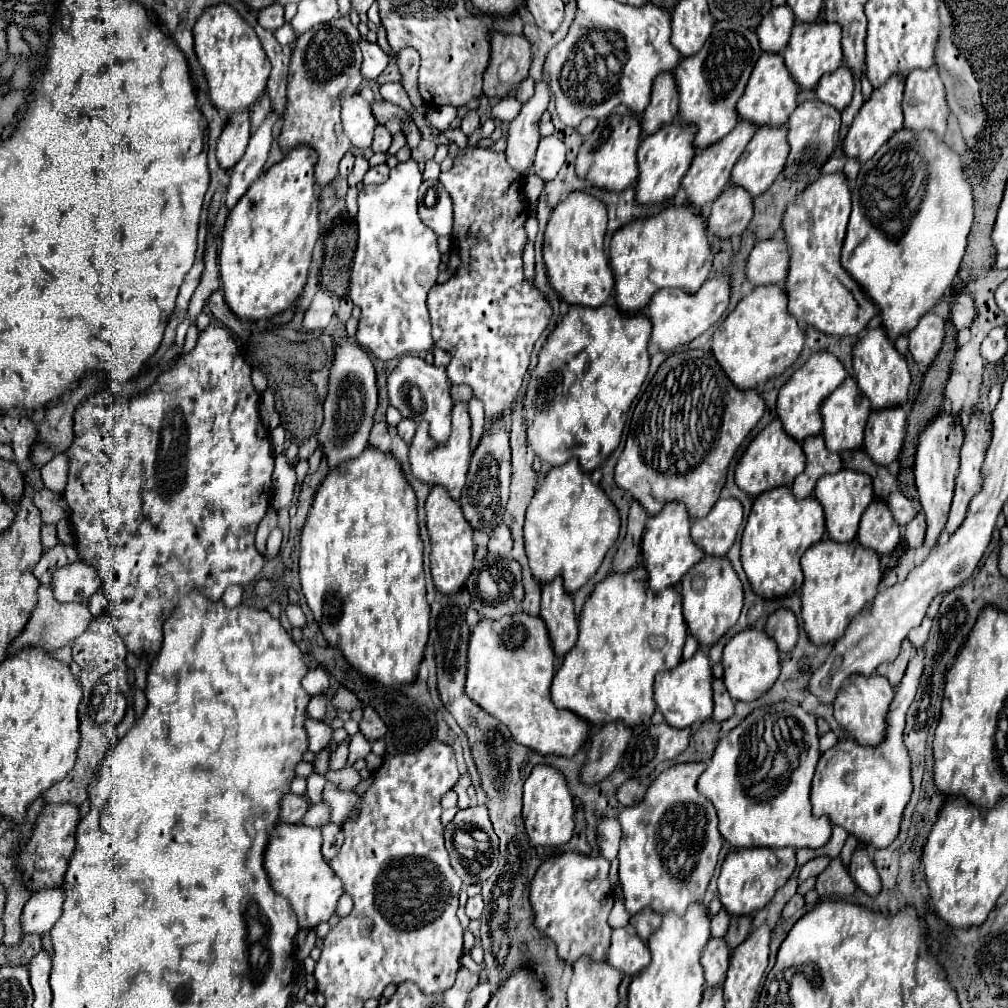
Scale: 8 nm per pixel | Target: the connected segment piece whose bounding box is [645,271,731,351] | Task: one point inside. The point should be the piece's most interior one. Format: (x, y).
(677, 318)

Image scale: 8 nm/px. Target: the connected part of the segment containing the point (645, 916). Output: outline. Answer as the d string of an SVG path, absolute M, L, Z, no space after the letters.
M643 909L641 913L633 915L629 923L637 929L637 935L647 943L649 935L651 935L655 929L659 929L659 925L661 925L661 915L659 915L659 913L653 913L653 909Z

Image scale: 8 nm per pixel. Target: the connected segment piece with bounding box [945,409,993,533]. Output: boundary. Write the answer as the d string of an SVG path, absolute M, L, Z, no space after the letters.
M977 409L975 413L971 413L969 423L965 425L965 439L963 439L963 445L961 445L961 467L959 467L959 473L957 473L957 479L955 479L955 497L953 497L949 519L945 523L945 529L949 533L955 533L955 529L963 523L971 497L975 493L979 493L981 487L983 487L983 461L985 461L985 453L989 449L991 437L993 437L993 421L983 411Z

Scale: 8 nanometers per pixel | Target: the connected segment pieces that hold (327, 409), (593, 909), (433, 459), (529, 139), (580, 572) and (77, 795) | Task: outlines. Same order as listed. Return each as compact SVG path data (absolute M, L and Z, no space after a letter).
M343 341L335 347L333 365L329 371L327 397L323 403L325 419L317 433L317 441L329 463L329 469L335 469L343 461L359 457L369 447L369 433L375 423L375 411L377 411L377 381L373 361L359 343Z
M563 853L559 857L547 859L535 873L531 881L529 901L535 915L535 927L555 941L559 959L573 965L579 957L589 957L593 961L605 961L605 951L611 943L611 925L607 923L609 911L613 907L611 901L611 885L607 879L609 873L609 861L605 857L585 857L579 853Z
M457 403L453 407L453 433L451 433L449 441L443 443L443 445L437 445L435 441L429 441L427 423L425 421L419 423L417 433L411 441L411 449L409 449L411 471L419 481L425 481L429 485L443 485L447 489L449 497L459 501L461 491L465 487L469 461L471 461L471 417L469 417L467 403Z
M543 77L541 83L535 85L535 95L523 105L521 113L509 123L507 131L507 163L511 169L519 171L521 175L529 171L533 165L535 149L541 139L539 135L539 119L543 111L547 109L549 103L549 87L547 87L547 77Z
M577 461L551 469L529 503L523 537L533 577L543 585L561 577L567 593L581 589L599 569L605 553L619 535L619 513L599 485L577 469Z
M103 617L93 619L89 629L77 637L73 643L73 661L81 667L79 683L83 689L83 699L79 703L79 731L81 731L81 745L77 753L75 767L67 773L67 777L53 785L47 793L43 793L47 803L73 803L81 805L87 801L87 783L93 777L95 767L107 753L109 737L115 731L115 723L119 723L129 707L131 699L131 683L127 679L127 649L123 639L117 631L103 627Z

